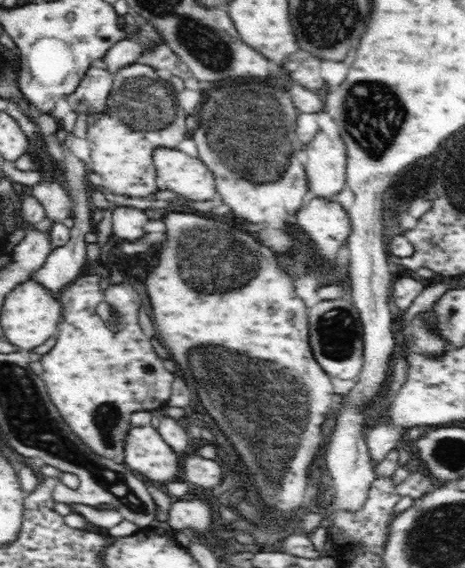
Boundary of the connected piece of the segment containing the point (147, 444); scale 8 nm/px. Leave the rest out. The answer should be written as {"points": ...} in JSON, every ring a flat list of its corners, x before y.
{"points":[[151,425,132,426,125,438,124,464,148,480,166,482,180,474,180,458,172,450]]}

